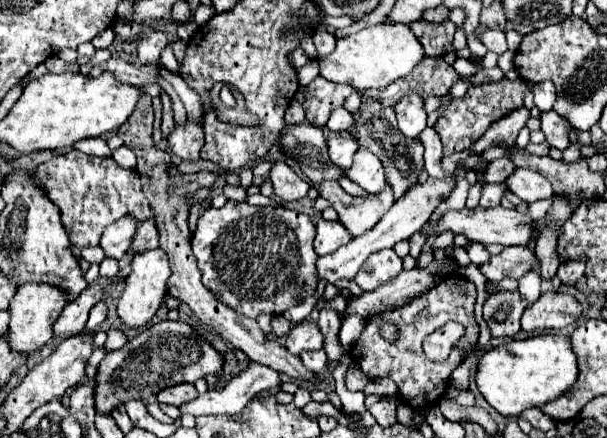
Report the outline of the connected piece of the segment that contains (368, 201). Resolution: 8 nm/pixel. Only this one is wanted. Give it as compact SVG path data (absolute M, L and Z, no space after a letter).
M310 181L310 185L316 187L321 197L332 201L332 207L338 213L338 221L348 229L348 233L352 233L352 237L370 231L396 201L392 197L392 189L388 187L384 187L376 195L352 197L344 193L336 181L322 181L322 183Z

